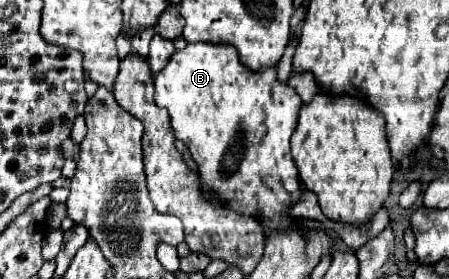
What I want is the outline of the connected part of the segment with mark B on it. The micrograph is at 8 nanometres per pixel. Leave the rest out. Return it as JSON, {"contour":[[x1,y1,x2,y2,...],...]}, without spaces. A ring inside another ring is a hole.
{"contour":[[196,43,196,45,186,45,184,49,176,51,172,57,170,57,170,63,154,75,154,85,156,85,156,105,158,107,164,107,168,109,170,113,170,123,172,123,172,129,174,129,174,137,184,141,186,147,190,149,194,161,198,163,198,173,202,177,202,189,206,193,212,193,214,197,226,201,234,211,240,211,240,213,246,213,246,215,262,215,264,219,272,221,270,225,264,227,264,231,268,233,268,229,276,229,276,227,286,227,290,223,290,215,288,215,288,205,298,201,300,197,300,185,298,185,298,169,296,169,296,163,292,159,292,153,290,153,290,137,296,129,296,123,298,123,298,111,300,111,300,105,302,105,302,99,300,95,288,87,284,81,278,79,276,75,276,67,266,67,266,69,258,69,258,71,250,71,240,59,238,59,238,51,232,47,232,45,214,45,214,43]]}

